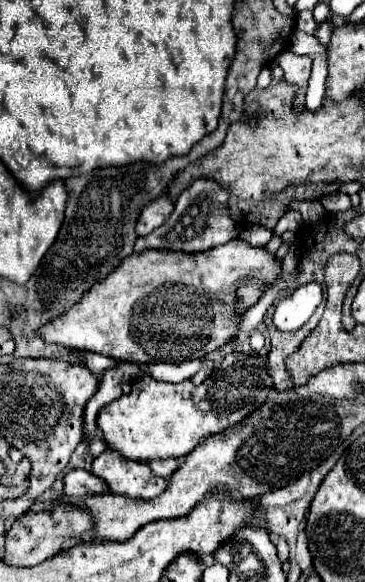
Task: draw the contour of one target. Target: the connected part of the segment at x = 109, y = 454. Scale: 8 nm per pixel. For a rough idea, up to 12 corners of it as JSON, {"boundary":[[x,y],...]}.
{"boundary":[[113,449],[93,459],[91,473],[113,493],[153,499],[169,481]]}

